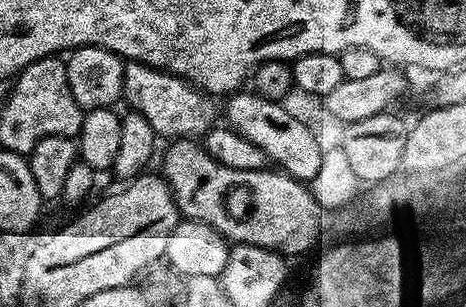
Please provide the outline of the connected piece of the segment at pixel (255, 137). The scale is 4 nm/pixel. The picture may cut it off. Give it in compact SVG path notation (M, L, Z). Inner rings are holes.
M239 91L227 101L230 101L226 105L226 117L231 121L229 124L240 136L255 144L271 162L276 161L277 166L290 167L286 165L292 164L294 157L321 158L324 145L318 142L317 135L296 114L285 109L285 104L265 101L250 91Z

